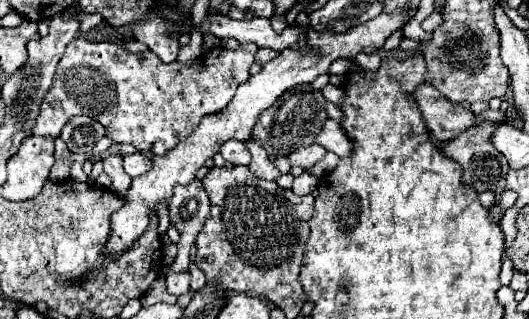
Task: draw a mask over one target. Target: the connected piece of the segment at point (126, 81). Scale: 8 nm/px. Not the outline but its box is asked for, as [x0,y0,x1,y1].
[30,41,258,157]

